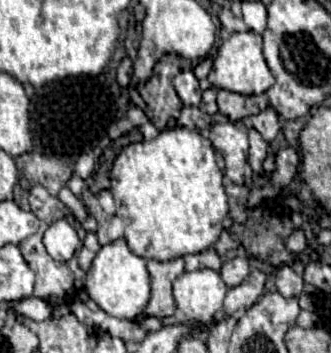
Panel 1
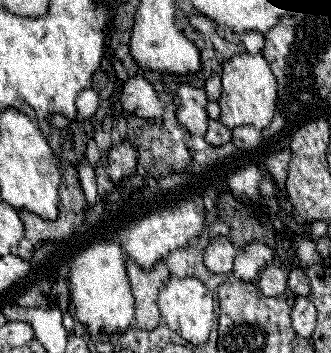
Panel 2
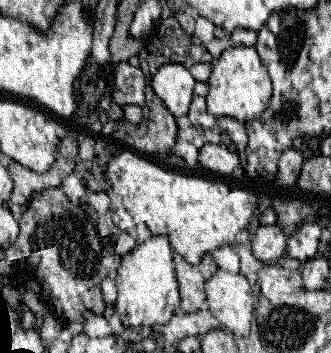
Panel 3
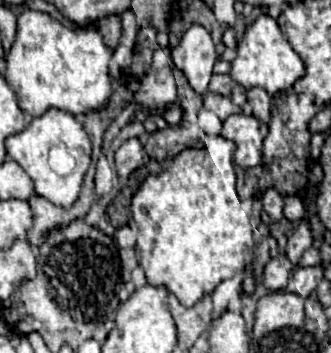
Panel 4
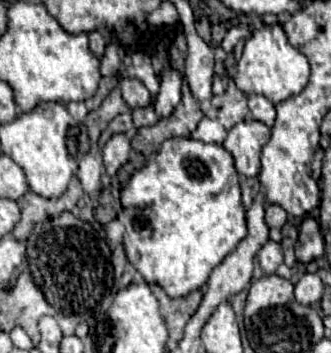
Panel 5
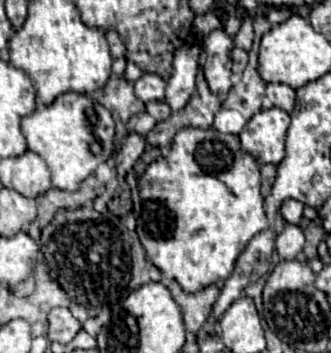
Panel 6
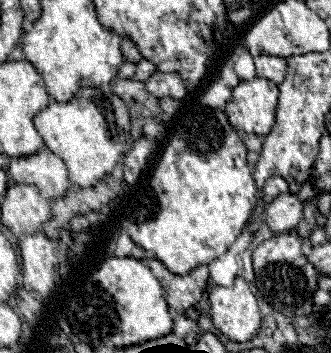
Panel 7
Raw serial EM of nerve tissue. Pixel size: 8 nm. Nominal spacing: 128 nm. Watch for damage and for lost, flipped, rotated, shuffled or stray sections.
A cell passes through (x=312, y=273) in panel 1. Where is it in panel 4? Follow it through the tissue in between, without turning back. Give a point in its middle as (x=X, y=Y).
(x=328, y=295)

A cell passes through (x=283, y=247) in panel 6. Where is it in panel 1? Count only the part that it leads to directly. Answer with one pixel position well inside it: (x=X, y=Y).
(x=234, y=272)

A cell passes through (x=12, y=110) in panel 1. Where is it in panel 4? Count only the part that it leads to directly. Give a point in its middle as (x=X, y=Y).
(x=31, y=149)

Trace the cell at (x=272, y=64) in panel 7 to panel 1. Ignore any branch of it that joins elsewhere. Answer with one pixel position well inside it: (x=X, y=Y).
(x=236, y=106)

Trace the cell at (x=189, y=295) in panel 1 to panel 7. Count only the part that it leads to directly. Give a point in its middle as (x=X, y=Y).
(x=235, y=314)

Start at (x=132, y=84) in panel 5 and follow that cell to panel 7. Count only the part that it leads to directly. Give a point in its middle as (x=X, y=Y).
(x=164, y=85)

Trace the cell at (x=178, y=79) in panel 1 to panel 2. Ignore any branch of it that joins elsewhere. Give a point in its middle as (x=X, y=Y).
(x=190, y=103)

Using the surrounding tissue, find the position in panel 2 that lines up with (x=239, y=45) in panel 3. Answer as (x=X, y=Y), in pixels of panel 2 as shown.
(x=251, y=50)

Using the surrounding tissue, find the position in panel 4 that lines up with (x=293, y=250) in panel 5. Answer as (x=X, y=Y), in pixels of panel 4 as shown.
(x=293, y=243)

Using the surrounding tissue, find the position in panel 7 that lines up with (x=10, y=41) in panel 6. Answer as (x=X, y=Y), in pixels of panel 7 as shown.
(x=18, y=31)

